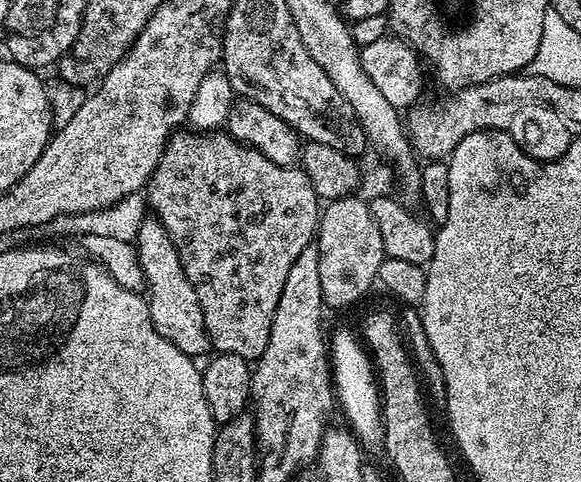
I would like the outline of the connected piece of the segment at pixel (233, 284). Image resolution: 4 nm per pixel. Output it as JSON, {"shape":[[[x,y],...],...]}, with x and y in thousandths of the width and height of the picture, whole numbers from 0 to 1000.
{"shape":[[[310,268],[291,280],[289,299],[282,303],[279,326],[253,376],[251,421],[260,444],[274,454],[293,500],[299,504],[299,517],[306,521],[306,533],[313,541],[313,558],[320,566],[327,591],[334,591],[334,608],[341,608],[341,624],[348,633],[348,658],[355,658],[360,714],[373,730],[403,732],[429,749],[446,745],[465,707],[465,674],[472,666],[472,641],[478,641],[478,616],[485,616],[485,591],[492,591],[492,575],[499,568],[499,550],[506,550],[506,541],[513,541],[513,525],[520,525],[520,517],[527,517],[527,508],[544,494],[554,415],[544,407],[544,394],[534,367],[515,344],[472,342],[472,334],[465,334],[465,326],[453,322],[442,305],[425,305],[391,276],[346,278],[336,268]]]}

